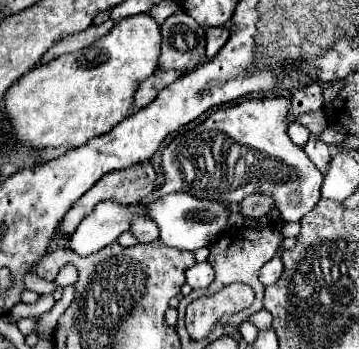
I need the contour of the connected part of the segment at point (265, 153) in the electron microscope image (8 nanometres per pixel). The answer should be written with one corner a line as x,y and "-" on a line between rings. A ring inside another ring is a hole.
285,97
247,99
239,105
231,105
231,107
213,111
201,125
179,133
163,149
161,169
163,169
165,181
145,201
153,203
155,199
161,199
169,193
183,191
183,193
189,193
199,199
211,199
211,201
219,201
219,203
239,203
245,197
249,197
251,193
267,193
269,197
273,197
273,201
285,221
299,221
319,201
323,175
315,169
315,165
309,161
309,157
303,153
303,149
297,147
289,139
287,111
289,111
289,99
285,99

